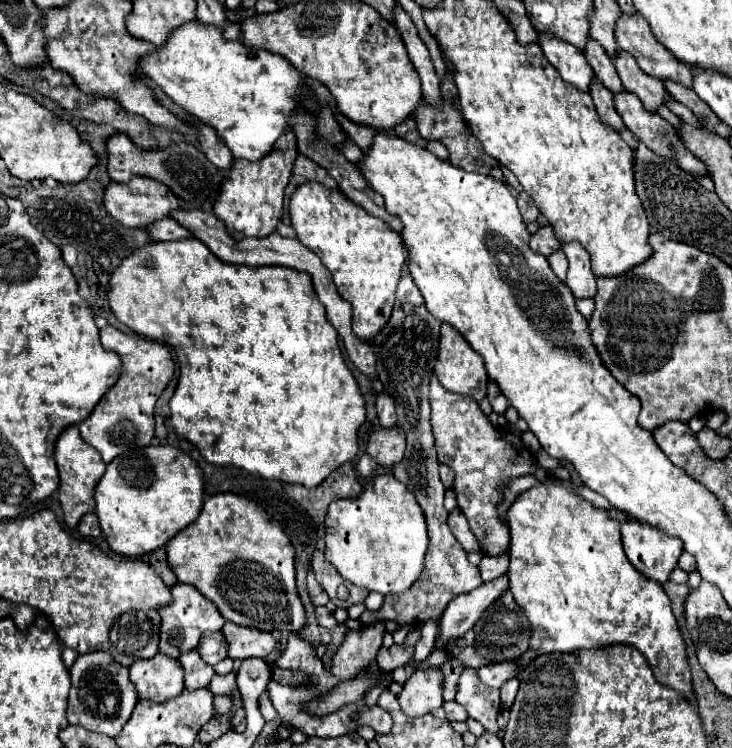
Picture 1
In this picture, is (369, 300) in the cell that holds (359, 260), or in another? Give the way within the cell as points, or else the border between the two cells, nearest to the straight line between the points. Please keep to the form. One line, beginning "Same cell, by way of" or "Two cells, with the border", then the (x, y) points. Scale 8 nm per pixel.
Same cell, by way of (358, 294)

